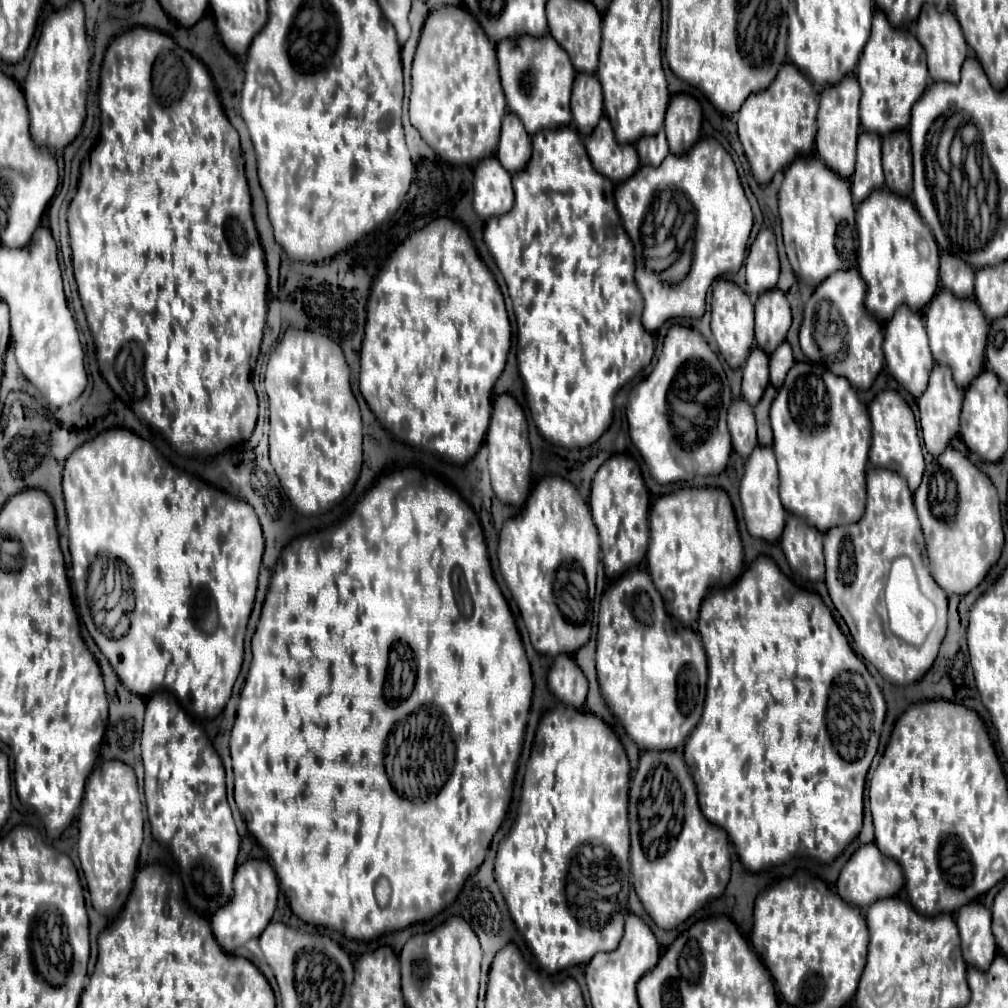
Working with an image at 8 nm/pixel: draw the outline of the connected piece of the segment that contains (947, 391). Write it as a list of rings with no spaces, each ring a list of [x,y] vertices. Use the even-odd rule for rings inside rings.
[[[936,365],[926,393],[918,399],[918,411],[920,411],[920,425],[922,425],[922,439],[930,455],[942,455],[944,447],[950,445],[950,441],[958,435],[960,429],[960,407],[962,407],[964,391],[956,387],[952,379],[952,371],[944,365]]]

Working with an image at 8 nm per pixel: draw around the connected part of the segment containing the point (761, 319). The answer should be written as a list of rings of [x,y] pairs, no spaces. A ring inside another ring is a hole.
[[[772,289],[760,295],[756,303],[756,343],[764,353],[772,355],[772,351],[784,343],[790,323],[790,305],[782,291]]]

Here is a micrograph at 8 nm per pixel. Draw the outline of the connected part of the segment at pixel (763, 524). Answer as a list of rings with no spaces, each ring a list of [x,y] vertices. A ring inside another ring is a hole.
[[[756,447],[748,457],[746,471],[740,481],[740,501],[742,501],[748,533],[768,543],[776,543],[780,539],[780,531],[784,531],[786,509],[782,507],[778,495],[778,467],[776,467],[776,457],[772,447]]]

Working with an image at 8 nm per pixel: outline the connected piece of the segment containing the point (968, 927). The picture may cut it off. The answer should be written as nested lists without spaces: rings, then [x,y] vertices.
[[[968,903],[956,913],[956,925],[962,937],[964,961],[970,967],[986,971],[998,955],[990,911],[982,903]]]

